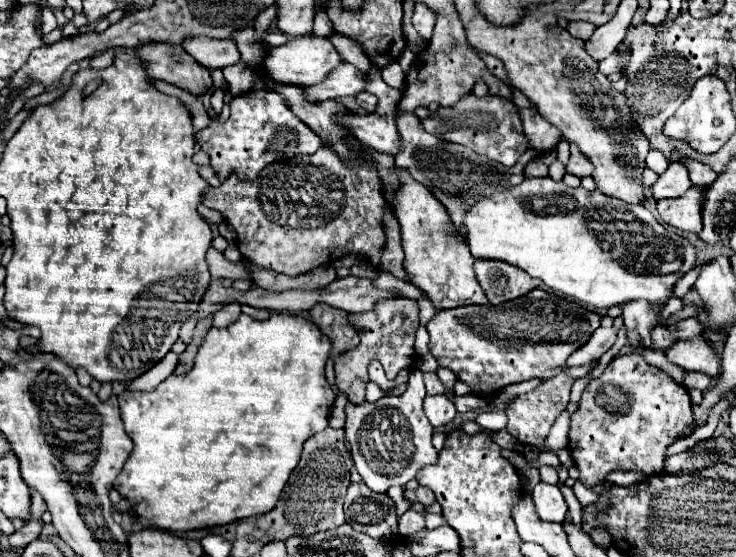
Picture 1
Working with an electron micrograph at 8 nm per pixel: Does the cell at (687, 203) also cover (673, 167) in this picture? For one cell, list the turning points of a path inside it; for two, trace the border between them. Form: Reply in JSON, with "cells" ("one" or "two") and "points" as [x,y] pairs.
{"cells":"two","points":[[658,201],[661,199],[678,198],[678,196],[682,196],[682,194],[685,194],[688,191],[688,188],[691,188],[693,185]]}

